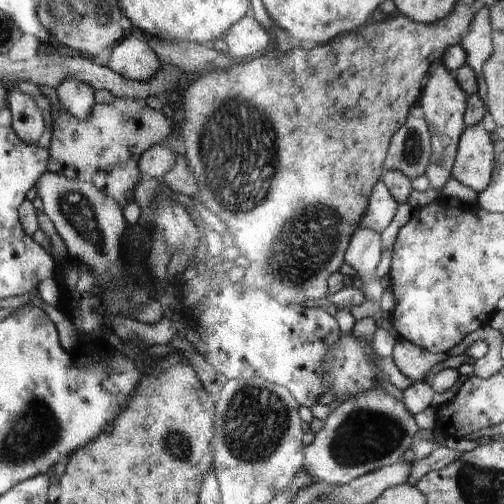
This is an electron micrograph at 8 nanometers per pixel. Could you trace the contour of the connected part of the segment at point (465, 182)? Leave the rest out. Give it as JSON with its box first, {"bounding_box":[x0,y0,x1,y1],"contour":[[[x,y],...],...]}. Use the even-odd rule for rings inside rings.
{"bounding_box":[451,123,494,193],"contour":[[[483,123],[466,128],[459,141],[458,154],[455,156],[454,171],[451,179],[463,186],[472,188],[476,193],[484,191],[490,184],[494,171],[494,136],[489,134]]]}

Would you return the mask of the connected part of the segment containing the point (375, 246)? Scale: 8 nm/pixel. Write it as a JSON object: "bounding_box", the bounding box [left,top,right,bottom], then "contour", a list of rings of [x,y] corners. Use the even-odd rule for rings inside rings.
{"bounding_box":[345,227,383,302],"contour":[[[359,227],[345,253],[345,262],[357,270],[357,283],[366,300],[381,302],[383,288],[376,275],[380,262],[380,234],[371,228]]]}

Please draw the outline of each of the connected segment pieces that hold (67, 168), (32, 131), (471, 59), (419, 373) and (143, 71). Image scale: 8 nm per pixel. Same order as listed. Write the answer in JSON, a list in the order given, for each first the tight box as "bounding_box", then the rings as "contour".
[{"bounding_box":[47,98,172,210],"contour":[[[115,98],[114,103],[95,103],[91,113],[83,119],[66,112],[60,108],[55,112],[53,118],[52,137],[50,141],[47,170],[53,173],[62,173],[66,178],[78,179],[84,182],[91,182],[104,191],[108,196],[116,199],[116,202],[123,210],[128,202],[136,202],[134,199],[134,186],[142,180],[142,173],[139,169],[139,160],[144,151],[147,151],[152,144],[160,145],[164,136],[172,134],[172,120],[168,120],[162,110],[156,112],[148,108],[145,100],[122,100]]]},{"bounding_box":[8,86,44,143],"contour":[[[8,86],[8,107],[12,112],[12,125],[15,132],[28,143],[38,143],[44,132],[44,119],[34,99],[18,90],[16,86]]]},{"bounding_box":[459,5,493,74],"contour":[[[484,5],[474,16],[470,31],[459,42],[467,56],[467,64],[476,74],[483,72],[483,65],[488,61],[493,51],[491,39],[491,14],[489,7]]]},{"bounding_box":[392,338,447,383],"contour":[[[397,338],[392,354],[398,370],[414,383],[426,380],[425,377],[429,375],[432,367],[447,358],[447,354],[430,353],[403,338]]]},{"bounding_box":[108,33,160,82],"contour":[[[130,33],[112,48],[108,66],[124,78],[142,82],[158,74],[160,62],[152,52],[151,45],[146,46]]]}]

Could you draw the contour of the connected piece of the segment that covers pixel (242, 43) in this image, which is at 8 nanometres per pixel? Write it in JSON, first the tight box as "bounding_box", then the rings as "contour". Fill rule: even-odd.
{"bounding_box":[224,14,270,60],"contour":[[[252,14],[243,16],[234,24],[224,35],[224,40],[228,46],[229,58],[232,60],[248,56],[258,57],[258,54],[270,44],[270,36]]]}

